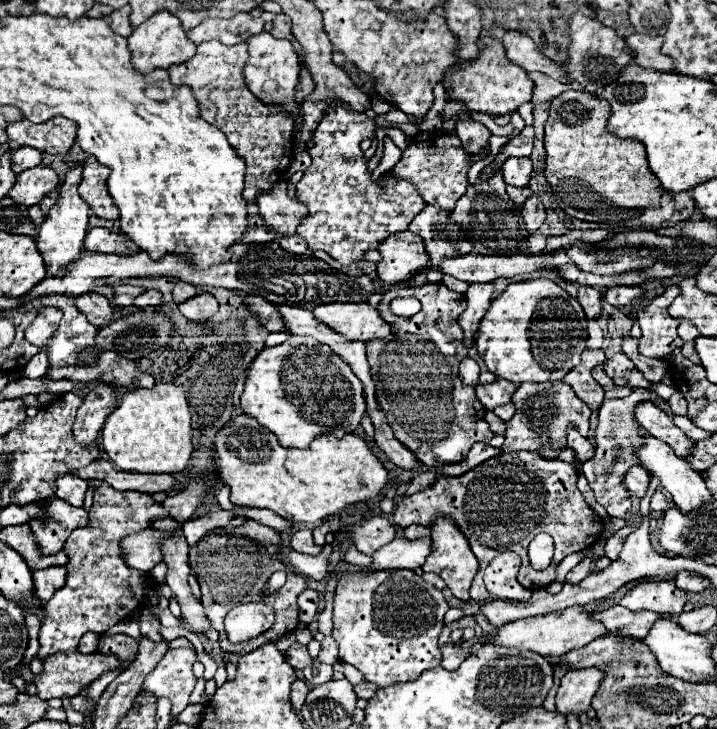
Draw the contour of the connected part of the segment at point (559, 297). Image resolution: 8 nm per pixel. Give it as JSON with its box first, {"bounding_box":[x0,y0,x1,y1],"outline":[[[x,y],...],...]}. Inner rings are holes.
{"bounding_box":[477,280,587,382],"outline":[[[553,280],[513,282],[499,294],[485,312],[477,350],[489,372],[509,382],[547,382],[563,380],[581,362],[587,338],[587,318],[581,304]]]}

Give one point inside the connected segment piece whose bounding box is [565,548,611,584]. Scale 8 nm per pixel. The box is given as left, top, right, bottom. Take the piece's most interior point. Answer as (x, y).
(584, 569)

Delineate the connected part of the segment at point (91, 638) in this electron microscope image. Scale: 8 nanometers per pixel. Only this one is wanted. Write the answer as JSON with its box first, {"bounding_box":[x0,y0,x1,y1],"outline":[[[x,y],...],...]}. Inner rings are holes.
{"bounding_box":[79,634,99,652],"outline":[[[85,634],[79,642],[79,650],[93,652],[93,650],[97,650],[97,642],[99,642],[99,634]]]}

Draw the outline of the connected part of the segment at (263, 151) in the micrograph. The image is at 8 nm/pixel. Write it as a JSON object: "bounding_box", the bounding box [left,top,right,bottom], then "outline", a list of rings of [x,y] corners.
{"bounding_box":[169,42,293,202],"outline":[[[203,42],[197,46],[197,54],[187,60],[185,64],[177,64],[169,68],[169,80],[171,84],[185,84],[193,90],[193,96],[199,104],[199,112],[203,120],[209,120],[213,126],[217,126],[229,140],[229,144],[235,148],[239,156],[243,156],[247,170],[245,170],[245,200],[251,202],[259,194],[265,194],[271,190],[275,182],[281,180],[283,172],[287,170],[291,158],[293,158],[293,118],[289,112],[283,112],[283,108],[271,108],[271,104],[263,104],[257,96],[249,92],[243,80],[243,64],[247,60],[247,44],[237,44],[237,46],[221,46],[219,42]]]}

